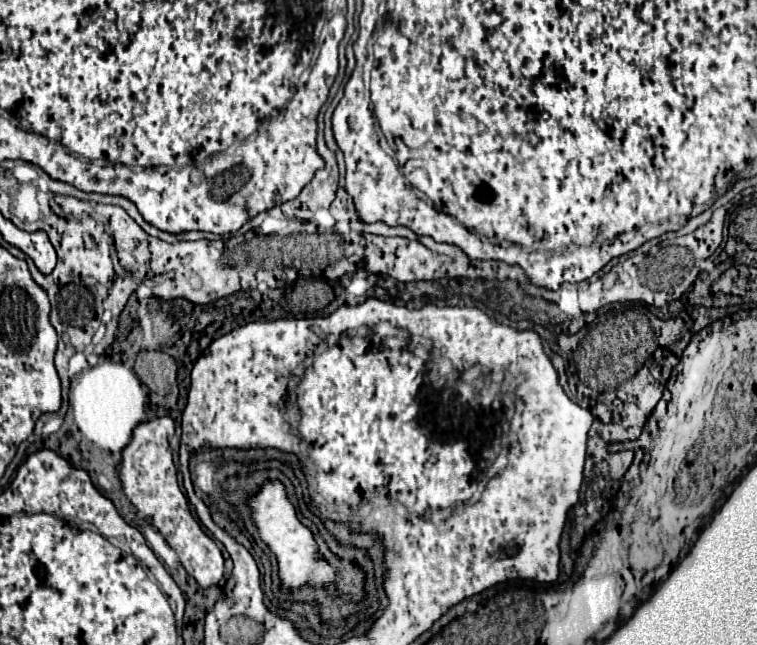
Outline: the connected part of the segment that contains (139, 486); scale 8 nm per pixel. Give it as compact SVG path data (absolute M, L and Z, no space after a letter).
M155 418L135 428L133 440L123 450L121 458L123 492L133 502L133 506L145 516L145 520L165 536L167 544L177 552L187 574L193 576L203 588L207 588L219 582L219 578L223 576L223 556L217 544L203 532L199 522L191 516L187 498L179 490L177 472L173 466L173 456L169 446L171 434L175 434L171 418Z

